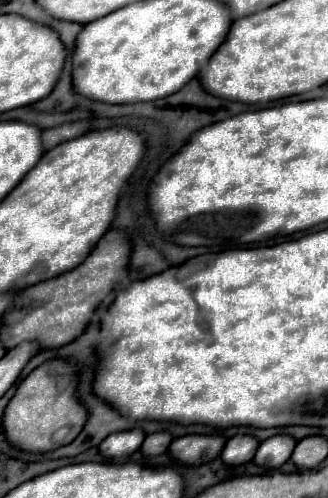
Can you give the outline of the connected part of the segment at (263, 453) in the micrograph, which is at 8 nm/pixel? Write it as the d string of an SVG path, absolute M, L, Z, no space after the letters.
M274 435L260 443L254 461L264 467L280 467L286 463L296 447L296 439L290 435Z

